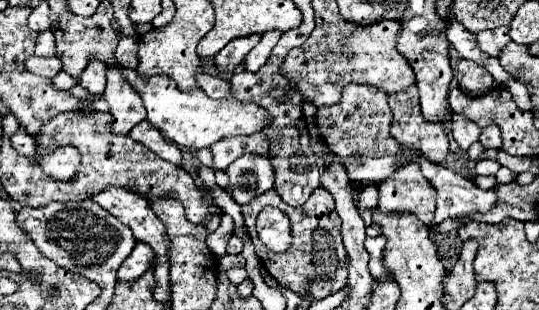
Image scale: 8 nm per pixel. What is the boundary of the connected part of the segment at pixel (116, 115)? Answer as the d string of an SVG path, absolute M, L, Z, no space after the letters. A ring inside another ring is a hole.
M119 67L109 69L107 73L107 89L103 99L109 103L109 113L113 115L111 133L127 135L135 123L145 119L143 101L137 91L119 75Z

